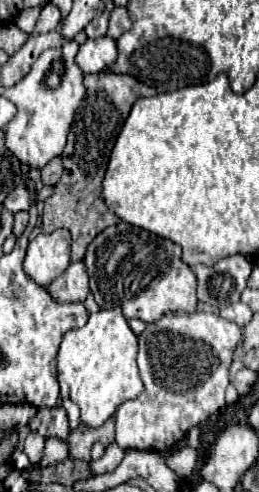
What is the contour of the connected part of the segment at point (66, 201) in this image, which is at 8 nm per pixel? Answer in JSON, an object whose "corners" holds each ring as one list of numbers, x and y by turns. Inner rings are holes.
{"corners":[[95,73,85,75,85,89,87,95,83,97,75,121,71,125,71,133,63,151,63,177,55,185,55,193,45,199,45,209,41,215,43,231,55,231,55,229,69,229,73,235,73,249,71,249,71,261,79,261,85,257,87,245,99,235,105,227,117,225,121,219,109,211,109,207,103,201,103,179,109,163,111,149,115,145,115,139,127,121,127,115,133,107,133,103,141,97,151,97,157,91,153,87,147,87,139,83,131,75,121,73]]}

